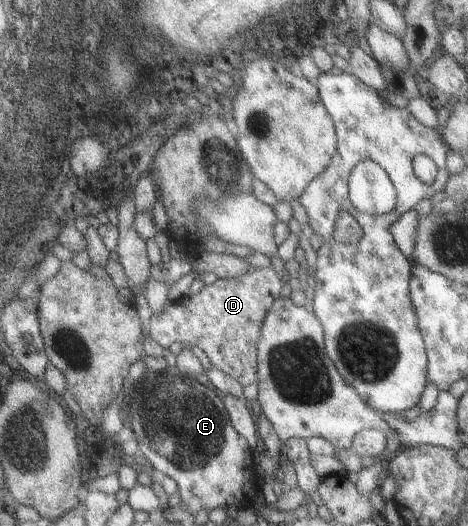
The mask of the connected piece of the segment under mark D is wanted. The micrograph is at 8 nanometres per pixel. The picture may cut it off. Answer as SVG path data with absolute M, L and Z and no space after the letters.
M273 266L251 267L235 278L218 278L213 284L204 285L197 294L177 302L168 301L158 314L150 314L149 337L163 348L175 342L197 346L212 366L232 376L241 388L254 385L258 330L266 310L279 297L285 279L284 272L275 271Z

